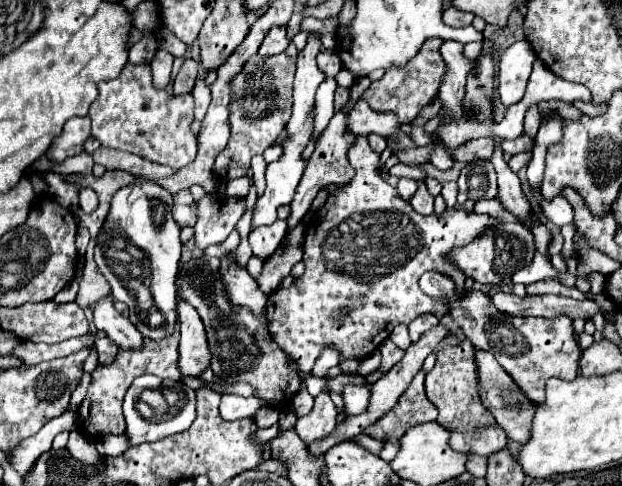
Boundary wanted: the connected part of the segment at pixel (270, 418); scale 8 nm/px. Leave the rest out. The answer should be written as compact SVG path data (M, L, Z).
M265 406L265 408L261 408L261 410L255 414L255 424L257 424L259 428L269 428L269 426L273 426L277 420L279 420L279 412L277 412L275 408L271 408L271 406Z

